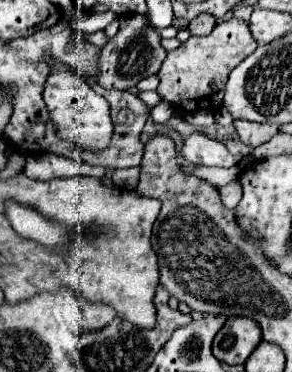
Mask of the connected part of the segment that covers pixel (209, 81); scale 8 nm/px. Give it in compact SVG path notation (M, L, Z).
M230 18L220 22L208 36L190 36L186 44L168 52L158 72L160 86L156 92L162 100L178 106L180 110L200 110L202 106L216 110L220 108L222 98L212 98L212 94L224 90L232 68L236 68L248 54L252 54L256 46L258 44L252 38L246 20Z

